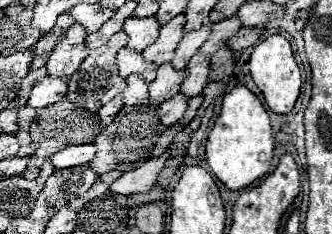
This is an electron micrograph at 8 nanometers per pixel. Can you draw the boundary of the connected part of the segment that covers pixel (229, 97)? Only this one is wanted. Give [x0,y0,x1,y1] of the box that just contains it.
[205,84,275,190]

